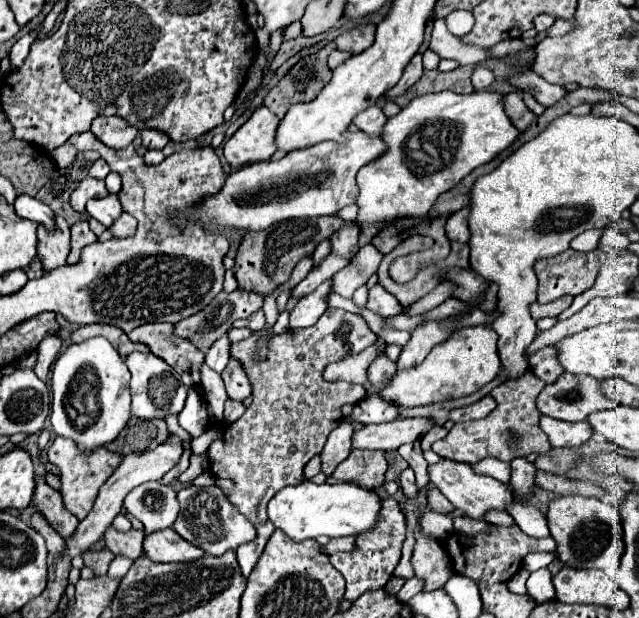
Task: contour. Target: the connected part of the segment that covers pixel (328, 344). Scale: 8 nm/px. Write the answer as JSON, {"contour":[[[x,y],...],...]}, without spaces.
{"contour":[[[326,309],[326,313],[306,329],[288,329],[282,335],[272,335],[268,339],[268,357],[262,363],[256,363],[256,341],[258,333],[254,333],[250,339],[238,341],[234,345],[234,355],[242,363],[244,371],[250,377],[252,385],[252,405],[244,411],[244,415],[232,423],[232,425],[218,425],[220,437],[210,445],[210,467],[214,477],[232,479],[232,489],[226,489],[226,497],[240,509],[242,515],[246,515],[258,529],[258,537],[252,543],[246,543],[244,547],[236,549],[238,563],[242,569],[242,575],[248,577],[254,565],[258,563],[268,539],[276,531],[276,527],[266,517],[266,505],[268,501],[286,485],[298,485],[304,479],[304,465],[314,457],[320,455],[326,443],[326,437],[334,427],[342,421],[342,405],[344,403],[358,403],[364,397],[364,387],[354,383],[328,383],[322,379],[322,371],[328,363],[342,359],[350,353],[360,353],[362,349],[376,343],[376,335],[368,329],[366,321],[358,315],[352,315],[344,309]]]}

